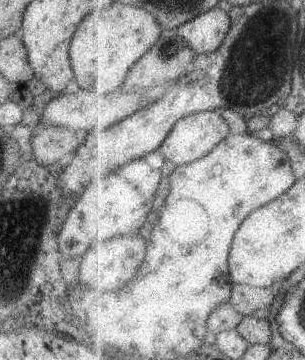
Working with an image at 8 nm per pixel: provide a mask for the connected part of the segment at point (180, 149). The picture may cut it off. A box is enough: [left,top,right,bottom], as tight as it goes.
[160,111,231,166]

